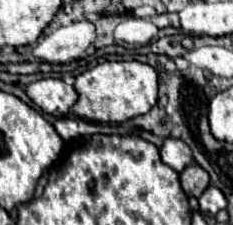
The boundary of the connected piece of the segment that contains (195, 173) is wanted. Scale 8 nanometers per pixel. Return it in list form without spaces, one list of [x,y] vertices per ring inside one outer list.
[[[192,163],[192,165],[188,165],[188,169],[184,169],[180,173],[180,183],[182,183],[182,189],[186,191],[186,195],[200,197],[204,193],[204,189],[210,185],[210,177],[198,163]]]

